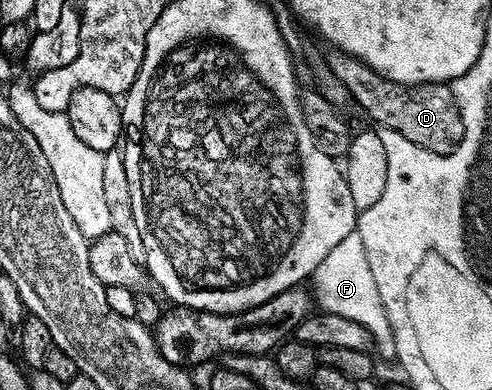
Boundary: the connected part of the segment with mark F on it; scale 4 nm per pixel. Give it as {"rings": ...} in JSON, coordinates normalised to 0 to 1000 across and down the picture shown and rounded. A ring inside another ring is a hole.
{"rings":[[[726,590],[697,605],[693,621],[654,664],[644,692],[634,697],[634,723],[632,749],[650,797],[683,803],[742,833],[764,874],[766,908],[778,918],[805,915],[805,872],[799,867],[797,836],[783,805],[766,723],[760,721],[758,697],[750,685],[740,621]]]}

